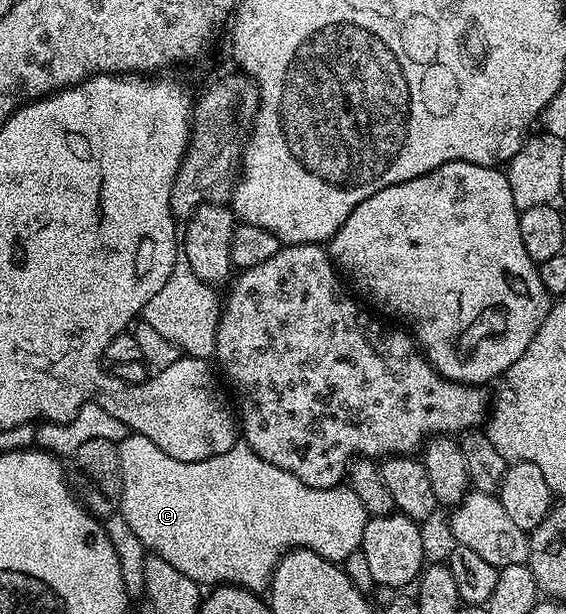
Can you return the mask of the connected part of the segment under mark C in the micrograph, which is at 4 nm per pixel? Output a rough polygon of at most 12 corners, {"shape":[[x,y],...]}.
{"shape":[[245,442],[197,462],[118,445],[118,511],[200,586],[362,549],[350,486]]}

